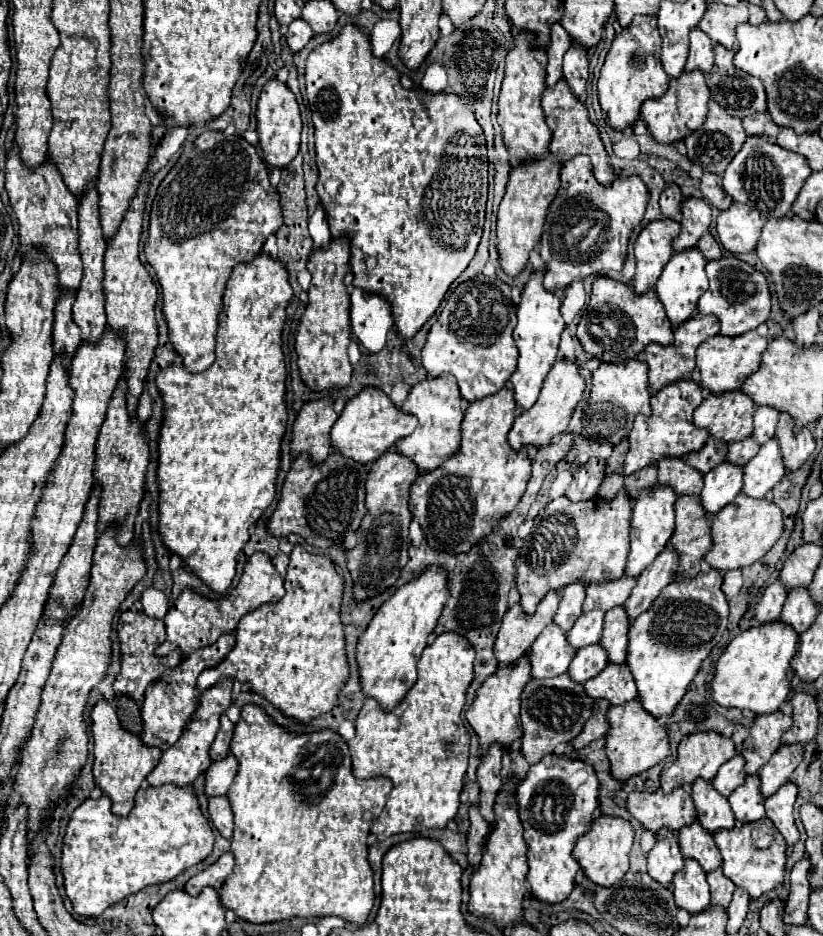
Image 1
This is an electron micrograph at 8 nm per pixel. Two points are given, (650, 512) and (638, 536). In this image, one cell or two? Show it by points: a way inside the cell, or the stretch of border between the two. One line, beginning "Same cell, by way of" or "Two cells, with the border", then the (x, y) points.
Same cell, by way of (653, 527)

